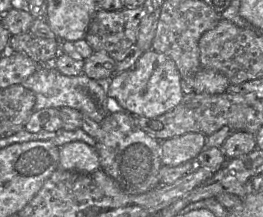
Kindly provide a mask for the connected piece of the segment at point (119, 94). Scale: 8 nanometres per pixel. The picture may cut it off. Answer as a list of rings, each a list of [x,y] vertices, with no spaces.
[[[152,49],[144,52],[135,65],[106,82],[106,94],[117,106],[133,115],[156,118],[173,110],[184,97],[183,79],[175,62]]]

